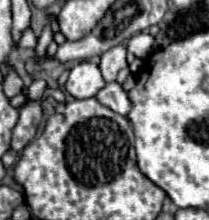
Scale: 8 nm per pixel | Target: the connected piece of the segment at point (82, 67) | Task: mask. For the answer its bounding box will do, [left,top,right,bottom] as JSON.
[64,62,104,98]

